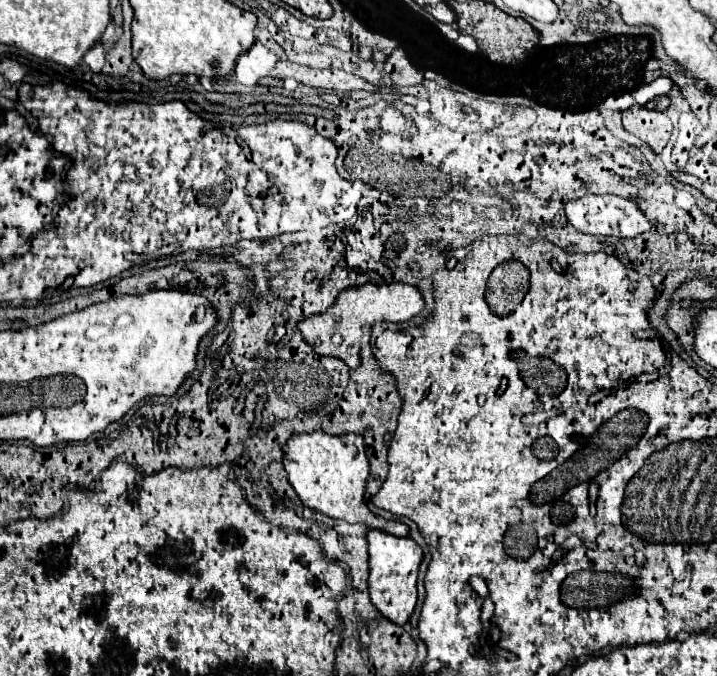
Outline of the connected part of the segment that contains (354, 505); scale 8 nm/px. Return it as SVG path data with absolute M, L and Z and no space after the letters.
M322 429L310 433L292 433L288 445L282 445L282 451L288 481L306 507L322 511L334 519L346 519L348 523L364 523L396 537L408 535L408 527L404 523L386 521L366 507L364 487L368 479L368 459L364 453L364 437L360 437L360 433L330 435Z

